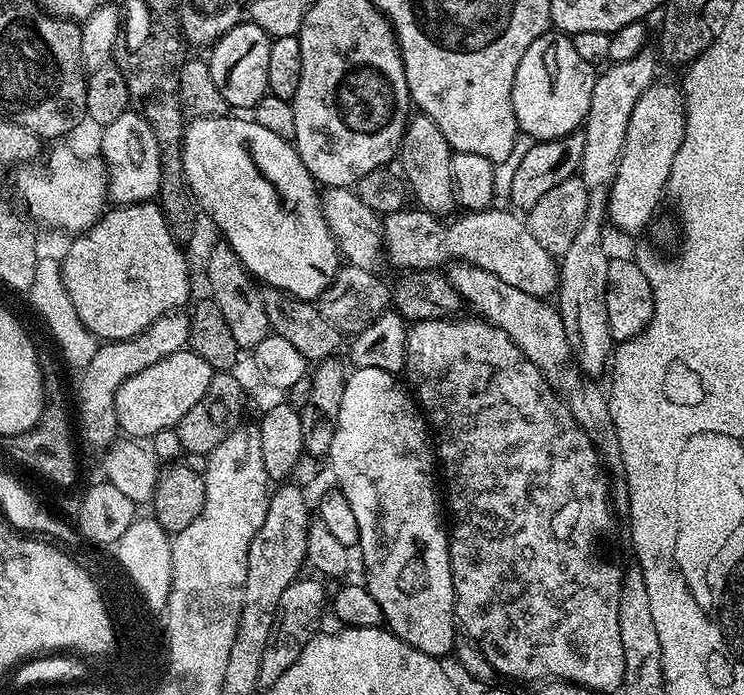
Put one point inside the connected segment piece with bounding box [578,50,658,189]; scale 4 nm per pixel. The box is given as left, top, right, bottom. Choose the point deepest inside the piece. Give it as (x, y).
(612, 102)

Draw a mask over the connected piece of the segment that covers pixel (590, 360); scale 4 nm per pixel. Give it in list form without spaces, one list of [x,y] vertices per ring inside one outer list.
[[[592,218],[585,219],[584,225],[574,234],[574,242],[570,242],[570,250],[566,250],[558,260],[558,307],[560,317],[566,326],[568,341],[572,347],[576,361],[580,364],[583,372],[589,376],[599,377],[599,372],[609,367],[610,357],[614,352],[614,341],[610,322],[606,314],[606,290],[608,289],[608,262],[609,253],[604,253],[604,248],[600,245],[600,224]]]

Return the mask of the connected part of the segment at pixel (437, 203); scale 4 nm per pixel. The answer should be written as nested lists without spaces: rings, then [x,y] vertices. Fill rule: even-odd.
[[[413,115],[407,121],[404,136],[400,139],[398,153],[399,171],[406,181],[407,187],[416,195],[421,209],[433,214],[448,214],[457,207],[456,192],[452,188],[452,158],[454,150],[448,144],[447,138],[429,116]]]

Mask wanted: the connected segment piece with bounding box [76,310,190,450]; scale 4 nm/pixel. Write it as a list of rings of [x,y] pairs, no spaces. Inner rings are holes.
[[[183,311],[168,312],[158,322],[146,326],[142,334],[129,340],[104,342],[99,345],[90,358],[90,362],[79,373],[80,389],[76,392],[76,412],[80,415],[80,432],[88,444],[99,450],[108,448],[118,436],[116,422],[116,395],[118,386],[126,382],[138,370],[146,370],[146,366],[154,366],[162,358],[189,347],[190,319]]]

